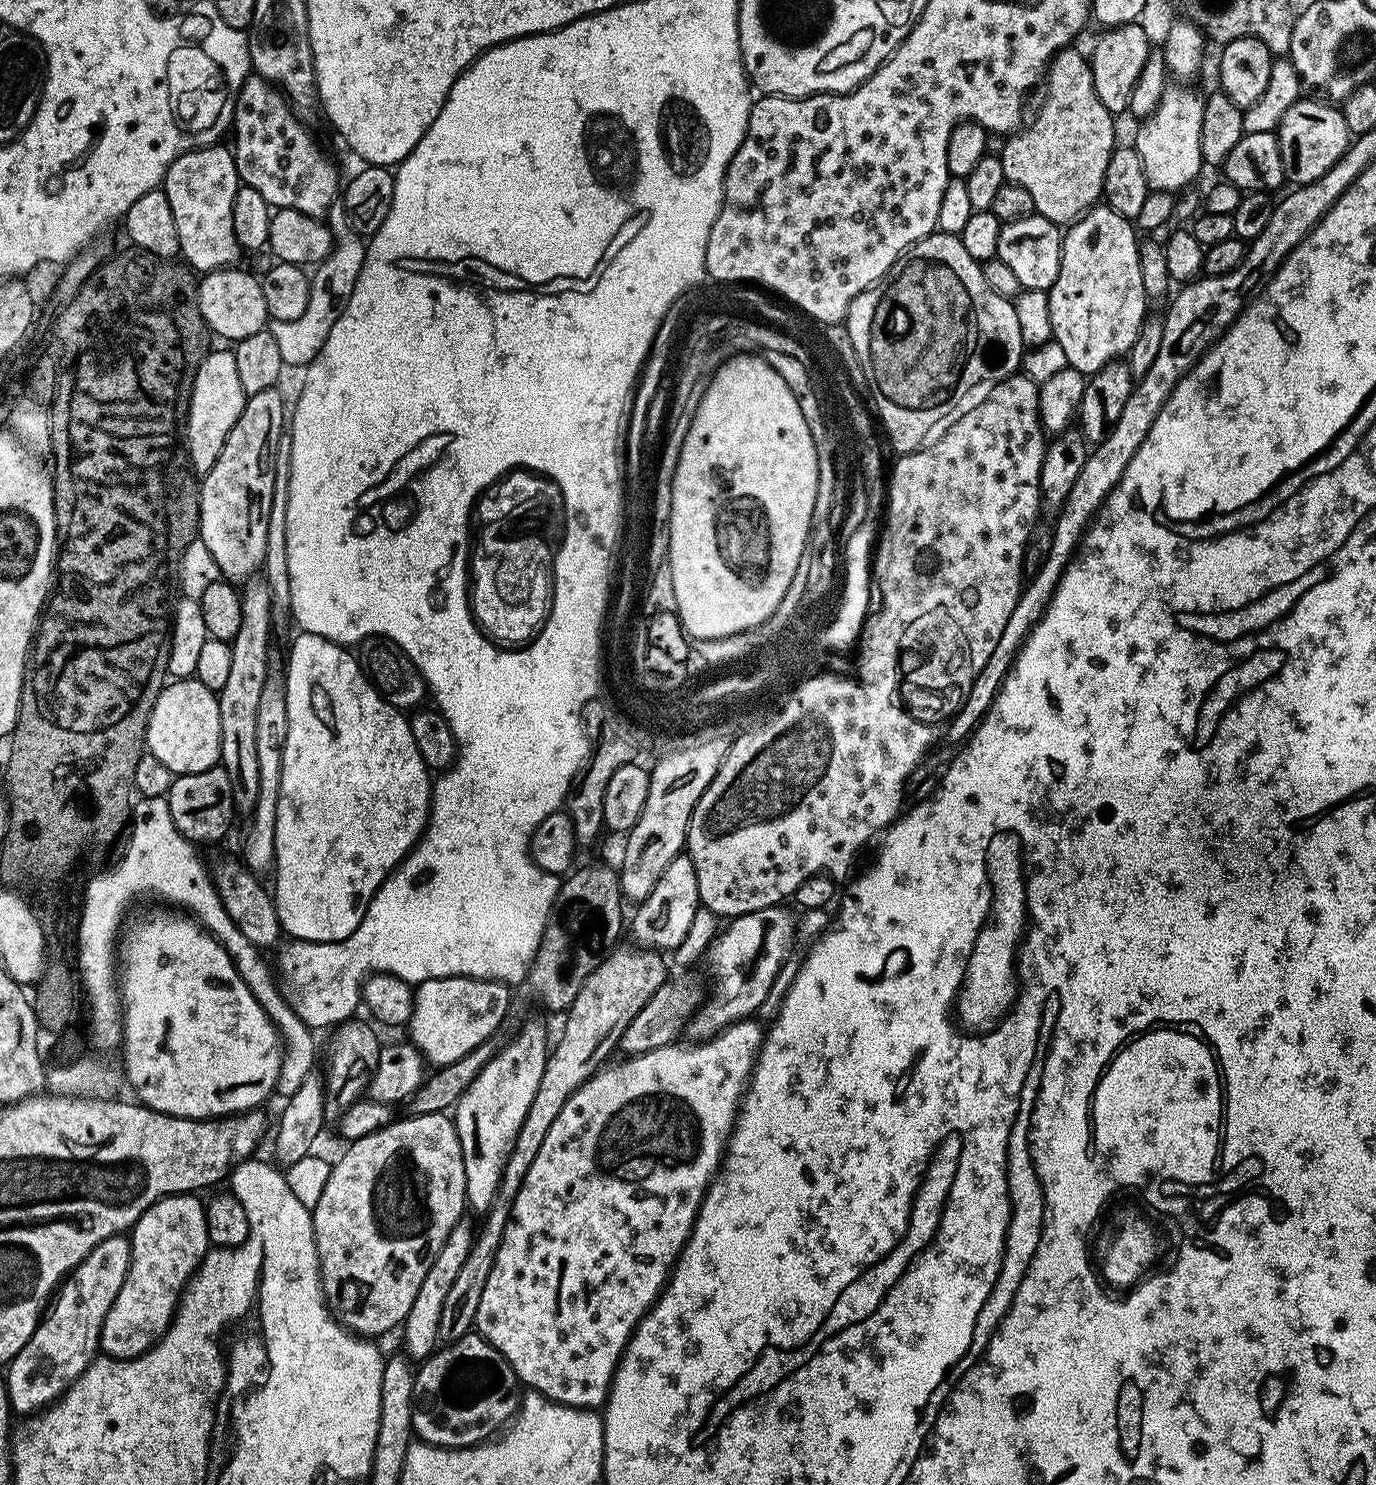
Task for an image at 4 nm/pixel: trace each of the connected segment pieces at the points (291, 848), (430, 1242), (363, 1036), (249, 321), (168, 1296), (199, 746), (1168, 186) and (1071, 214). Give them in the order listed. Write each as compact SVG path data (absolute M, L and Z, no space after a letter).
M300 632L297 637L292 644L292 649L288 652L288 668L286 667L284 678L290 730L286 734L286 746L282 754L282 770L280 771L282 782L278 794L278 818L274 830L274 846L276 847L274 899L281 929L291 939L309 940L311 944L329 944L350 938L350 934L358 930L374 893L383 886L384 879L420 840L424 827L428 825L428 811L432 808L434 780L426 762L422 762L422 754L418 754L418 746L414 746L414 734L410 734L408 716L401 709L390 706L381 698L380 692L368 679L359 659L353 653L351 656L348 653L351 651L345 645L335 644L334 641L322 638L318 634Z
M442 1112L405 1116L405 1120L393 1119L392 1123L378 1129L374 1134L351 1141L347 1145L348 1149L341 1154L340 1161L332 1164L332 1173L326 1182L326 1190L322 1190L322 1198L318 1198L318 1206L310 1209L316 1253L320 1259L320 1283L324 1285L324 1299L328 1301L333 1316L349 1332L365 1338L377 1338L383 1332L388 1332L391 1328L399 1329L403 1325L406 1314L410 1314L410 1306L414 1306L418 1286L422 1286L422 1278L426 1278L426 1270L430 1270L434 1258L438 1258L438 1250L442 1250L450 1230L454 1230L456 1223L466 1216L466 1166L462 1158L462 1146L458 1142L455 1119Z
M360 1018L336 1025L331 1036L332 1041L328 1044L328 1072L323 1073L324 1114L329 1121L336 1122L346 1109L367 1093L368 1084L372 1081L380 1061L382 1040L379 1040L375 1030L370 1025L363 1024Z
M240 266L216 268L212 272L203 273L199 277L196 293L202 318L208 323L209 329L215 335L217 332L224 340L235 342L242 338L250 338L250 334L265 331L269 323L266 298L262 298L259 279L251 271L243 272Z
M196 1194L161 1196L130 1229L132 1253L126 1282L122 1282L118 1298L114 1298L114 1306L106 1310L106 1322L102 1322L100 1331L103 1355L116 1360L132 1360L150 1351L171 1326L185 1284L192 1279L192 1273L210 1250L205 1201L200 1198Z
M195 678L165 683L148 719L147 751L154 754L176 776L198 774L220 764L222 722L218 718L217 693Z
M1169 86L1162 94L1162 102L1158 102L1154 114L1147 117L1136 132L1134 147L1142 158L1142 170L1148 179L1148 187L1158 192L1176 194L1193 183L1200 174L1204 100L1184 88L1187 87Z
M1076 46L1066 47L1053 56L1043 88L1040 113L1011 133L998 155L1005 181L1022 186L1034 198L1035 215L1068 226L1101 199L1106 166L1110 166L1112 151L1118 146L1116 124L1112 121L1113 113L1098 102L1092 65Z

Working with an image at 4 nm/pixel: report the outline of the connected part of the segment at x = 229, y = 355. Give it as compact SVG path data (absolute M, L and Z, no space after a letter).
M209 351L198 366L198 374L194 378L194 386L188 399L188 419L182 428L188 462L193 473L206 474L214 466L214 462L218 462L218 454L222 454L222 446L230 430L234 430L234 422L238 422L242 414L245 399L242 382L238 382L235 351Z

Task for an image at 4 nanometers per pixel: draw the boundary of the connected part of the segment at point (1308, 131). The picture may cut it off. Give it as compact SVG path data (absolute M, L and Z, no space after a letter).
M1312 99L1316 100L1296 100L1282 115L1279 127L1275 130L1276 141L1280 143L1284 179L1292 186L1309 184L1322 178L1322 174L1326 174L1330 166L1334 166L1334 162L1342 158L1350 143L1350 133L1343 111L1323 99Z

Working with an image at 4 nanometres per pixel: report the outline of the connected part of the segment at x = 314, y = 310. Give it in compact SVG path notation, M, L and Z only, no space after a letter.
M338 198L330 206L326 223L332 230L332 249L328 257L315 265L310 276L310 302L306 302L306 314L294 318L294 322L272 320L270 331L278 350L282 354L282 362L289 369L300 368L312 364L318 358L322 346L326 346L326 338L330 338L330 330L338 318L346 310L346 302L350 302L350 294L354 294L354 286L358 283L358 274L362 274L362 262L366 262L368 245L365 237L360 236L346 218L343 199Z

